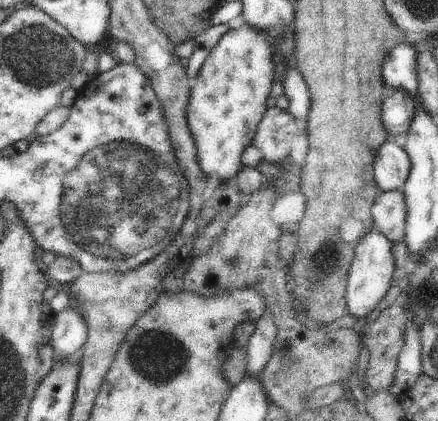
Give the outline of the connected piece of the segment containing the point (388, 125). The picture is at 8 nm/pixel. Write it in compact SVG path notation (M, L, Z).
M394 91L384 103L384 127L388 135L406 133L414 119L414 99L408 91Z

